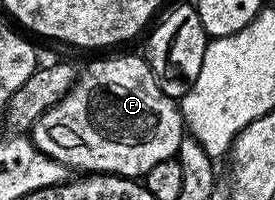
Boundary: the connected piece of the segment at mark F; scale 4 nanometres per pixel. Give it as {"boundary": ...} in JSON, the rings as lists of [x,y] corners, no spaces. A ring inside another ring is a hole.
{"boundary":[[[112,55],[109,59],[96,59],[76,76],[76,83],[68,95],[59,99],[47,113],[30,128],[34,146],[51,159],[64,163],[69,169],[84,166],[92,173],[122,175],[125,179],[142,177],[154,165],[173,158],[181,140],[186,137],[184,117],[177,100],[166,97],[156,84],[147,58],[140,55]]]}

